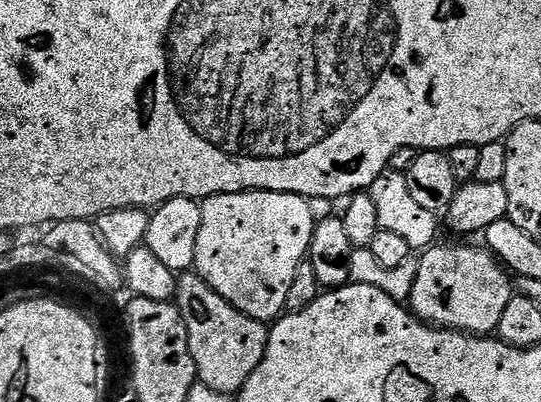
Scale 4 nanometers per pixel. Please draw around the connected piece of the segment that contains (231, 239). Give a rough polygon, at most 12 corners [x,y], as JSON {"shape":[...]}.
{"shape":[[292,192],[202,201],[194,271],[249,318],[284,315],[317,215]]}

